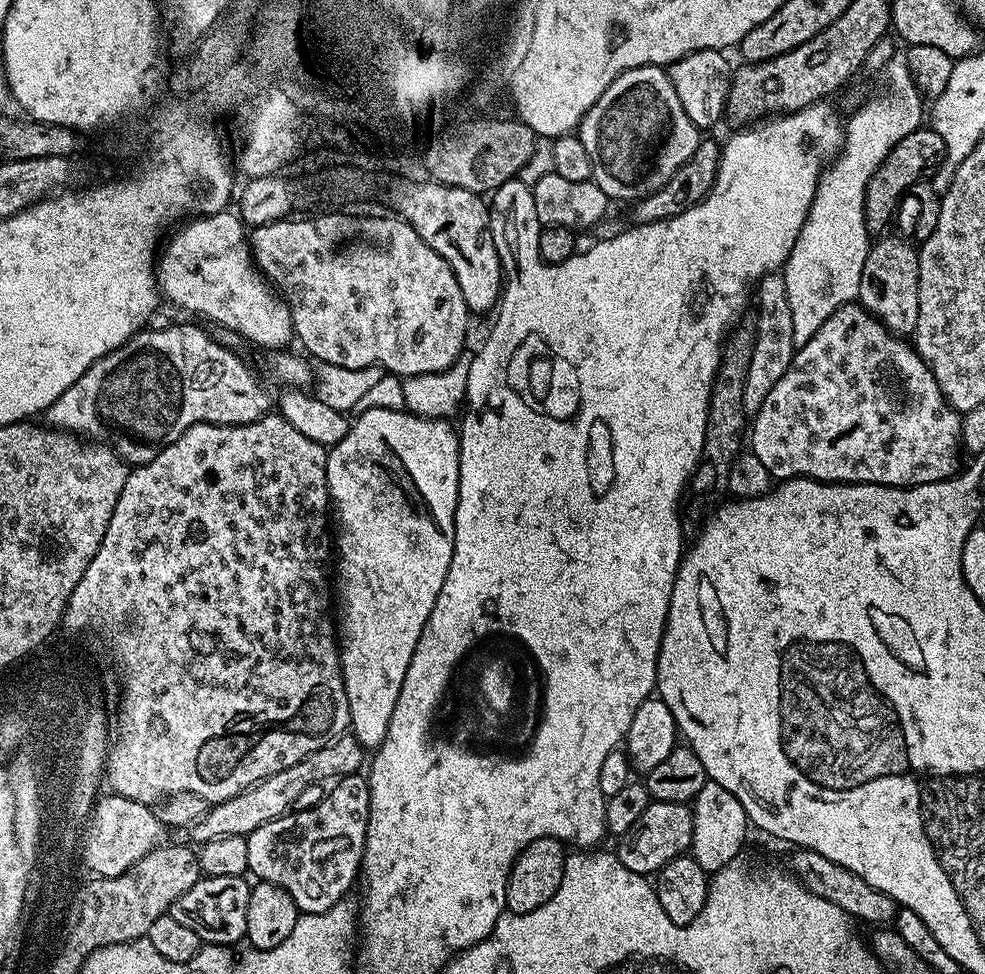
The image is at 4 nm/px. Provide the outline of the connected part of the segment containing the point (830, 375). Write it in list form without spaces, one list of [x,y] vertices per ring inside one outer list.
[[[858,302],[843,304],[810,338],[810,342],[799,345],[792,356],[792,365],[778,378],[778,383],[770,394],[766,394],[766,402],[754,414],[750,424],[750,436],[752,432],[751,452],[756,455],[758,462],[766,466],[766,470],[777,481],[796,480],[805,476],[808,480],[823,480],[838,484],[889,484],[892,488],[913,488],[919,484],[929,484],[939,480],[950,480],[957,475],[956,459],[962,451],[961,441],[961,413],[948,405],[944,399],[942,390],[934,378],[928,364],[916,352],[915,347],[907,339],[901,338],[885,326],[877,316],[867,312]]]

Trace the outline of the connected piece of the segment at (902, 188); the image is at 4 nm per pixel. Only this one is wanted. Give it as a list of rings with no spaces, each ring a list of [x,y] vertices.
[[[921,126],[914,129],[902,142],[886,154],[884,161],[874,170],[874,178],[866,186],[866,198],[864,199],[864,213],[866,214],[866,226],[869,233],[880,234],[892,220],[900,199],[905,199],[910,186],[921,183],[929,174],[935,172],[936,168],[943,162],[944,146],[942,136],[935,132],[931,126]]]

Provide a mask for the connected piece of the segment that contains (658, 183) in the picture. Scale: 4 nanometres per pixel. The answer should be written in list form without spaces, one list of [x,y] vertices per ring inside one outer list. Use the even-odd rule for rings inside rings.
[[[647,64],[641,68],[626,70],[590,106],[590,110],[582,118],[578,135],[582,146],[586,146],[586,154],[590,154],[594,182],[605,194],[609,201],[628,200],[635,202],[651,192],[662,190],[670,178],[684,165],[698,150],[702,139],[701,129],[690,122],[686,110],[682,110],[682,98],[678,98],[678,90],[670,82],[667,71],[661,65]]]

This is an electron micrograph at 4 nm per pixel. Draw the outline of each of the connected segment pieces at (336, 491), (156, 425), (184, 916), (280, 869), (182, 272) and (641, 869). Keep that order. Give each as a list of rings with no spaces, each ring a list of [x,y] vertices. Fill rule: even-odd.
[[[394,409],[366,410],[361,416],[351,421],[348,433],[337,444],[327,449],[326,482],[328,498],[334,505],[334,516],[340,519],[341,532],[334,536],[334,548],[340,551],[340,561],[335,561],[334,576],[340,579],[340,596],[338,592],[338,643],[340,645],[340,669],[346,686],[346,698],[350,710],[350,730],[358,738],[358,742],[366,750],[375,750],[386,738],[386,730],[390,726],[390,714],[394,714],[394,702],[398,702],[398,690],[402,690],[402,678],[406,678],[406,666],[410,666],[410,658],[414,658],[414,646],[418,646],[418,638],[422,638],[422,630],[430,618],[430,610],[434,610],[434,602],[438,602],[438,594],[442,590],[442,582],[446,582],[446,574],[450,570],[450,562],[454,554],[454,516],[458,506],[458,488],[460,482],[460,433],[452,428],[447,419],[427,420],[407,410]]]
[[[172,324],[153,332],[141,330],[110,354],[98,358],[94,366],[66,390],[48,408],[46,420],[51,427],[71,432],[92,442],[107,442],[120,459],[129,465],[150,462],[192,424],[252,424],[269,415],[274,400],[268,397],[264,384],[252,373],[252,368],[231,347],[221,344],[215,335],[207,336],[192,324]]]
[[[204,876],[168,907],[167,915],[190,926],[190,930],[194,930],[205,945],[239,945],[246,937],[246,906],[250,906],[252,893],[252,884],[246,881],[244,876],[234,878]]]
[[[367,775],[339,777],[328,790],[313,808],[289,811],[258,826],[258,830],[248,835],[248,872],[256,875],[257,881],[265,880],[282,886],[282,890],[294,898],[301,913],[330,910],[349,895],[352,883],[355,880],[357,883],[362,872],[370,814]]]
[[[228,210],[215,216],[192,218],[185,224],[188,224],[185,228],[175,229],[177,232],[173,234],[172,241],[163,245],[158,256],[158,287],[161,297],[184,312],[217,320],[217,325],[236,332],[245,341],[249,340],[260,348],[280,348],[288,339],[291,341],[294,336],[292,311],[284,303],[279,291],[254,267],[250,236],[239,215]]]
[[[653,800],[646,806],[642,818],[638,818],[638,822],[634,822],[634,826],[630,826],[630,830],[626,830],[626,834],[619,837],[617,844],[620,845],[614,848],[614,855],[622,862],[622,866],[626,866],[626,870],[634,870],[639,876],[647,877],[659,872],[660,868],[666,866],[666,862],[670,862],[675,856],[685,855],[691,849],[693,830],[692,809],[688,804]]]

